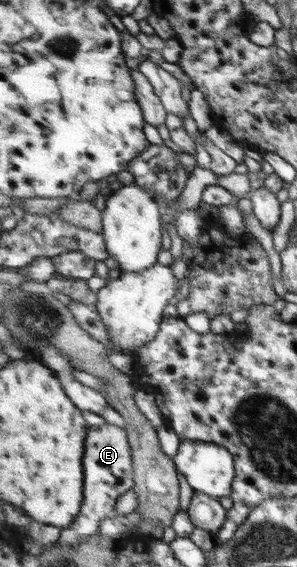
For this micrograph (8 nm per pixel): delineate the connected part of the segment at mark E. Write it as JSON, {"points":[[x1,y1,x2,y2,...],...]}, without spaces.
{"points":[[104,423,99,427,89,426,85,440,85,500,78,519,68,530,62,530,56,544,60,546,80,546,100,528,104,518,120,519,117,504,126,492,135,489,135,470,133,469,133,448,125,427]]}

